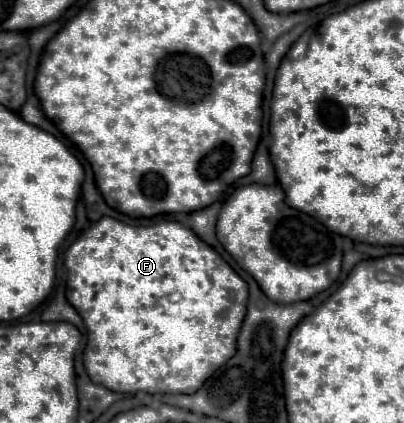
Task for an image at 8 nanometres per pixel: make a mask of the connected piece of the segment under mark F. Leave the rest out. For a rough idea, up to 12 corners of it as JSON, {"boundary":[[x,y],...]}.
{"boundary":[[102,217],[70,245],[84,367],[196,393],[248,285],[190,227]]}

